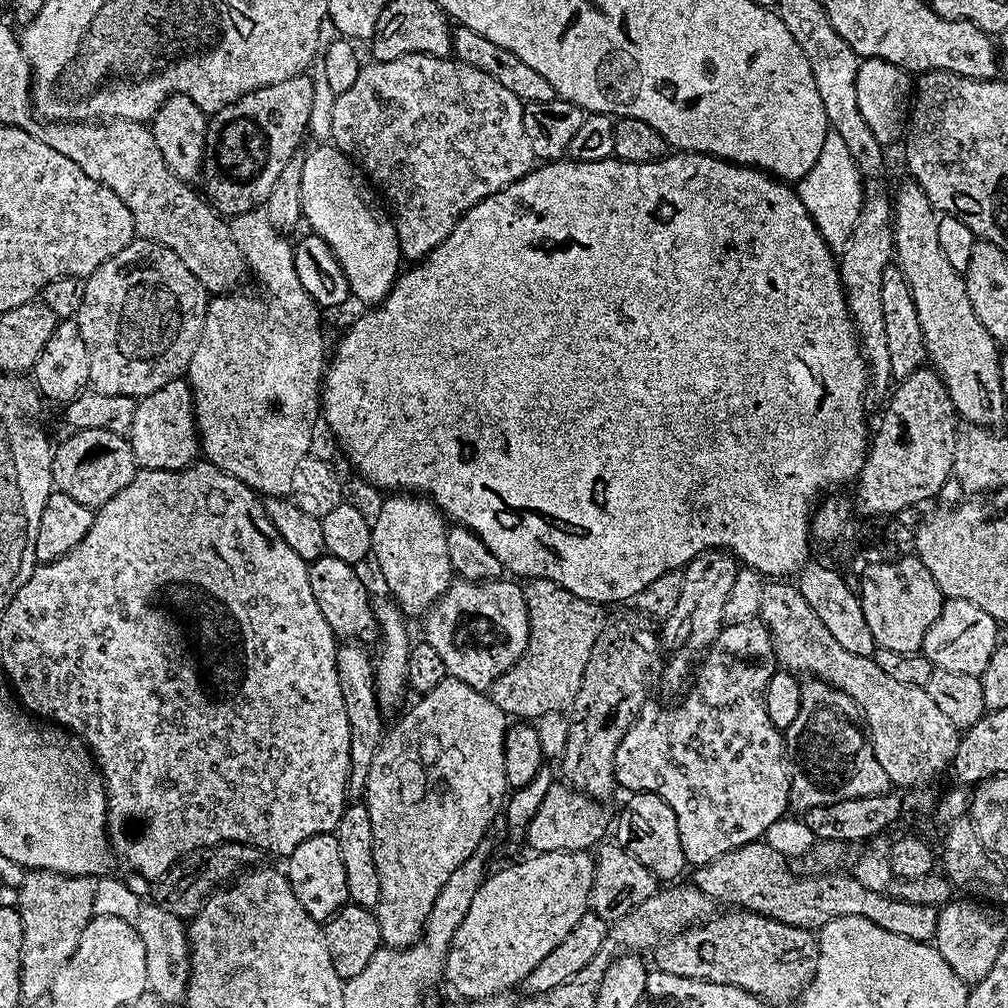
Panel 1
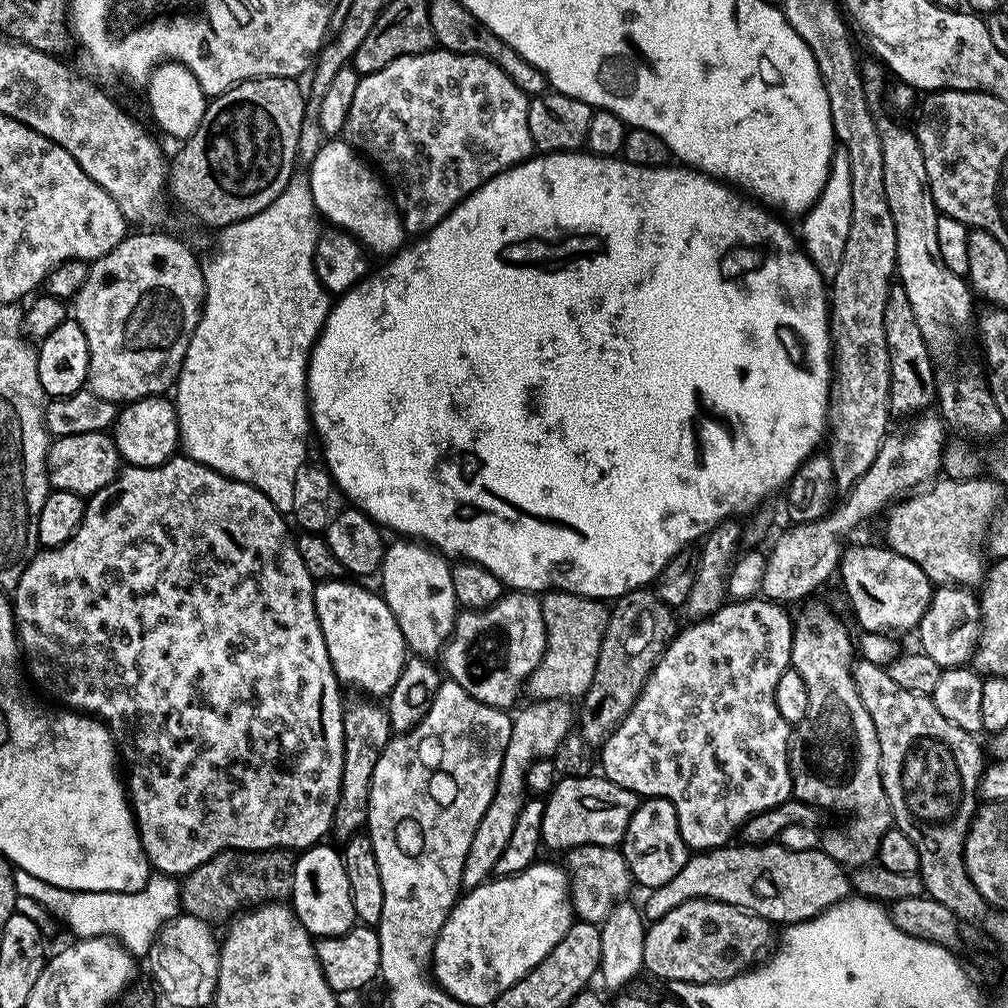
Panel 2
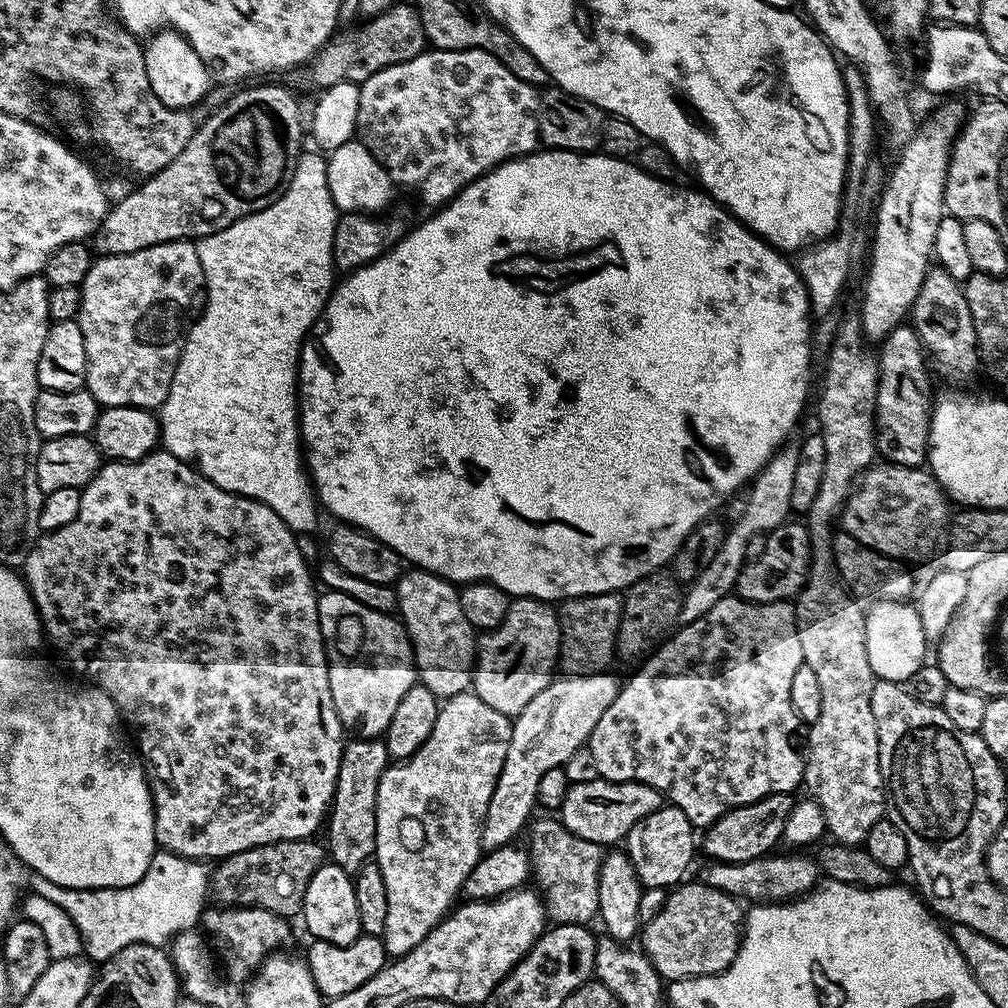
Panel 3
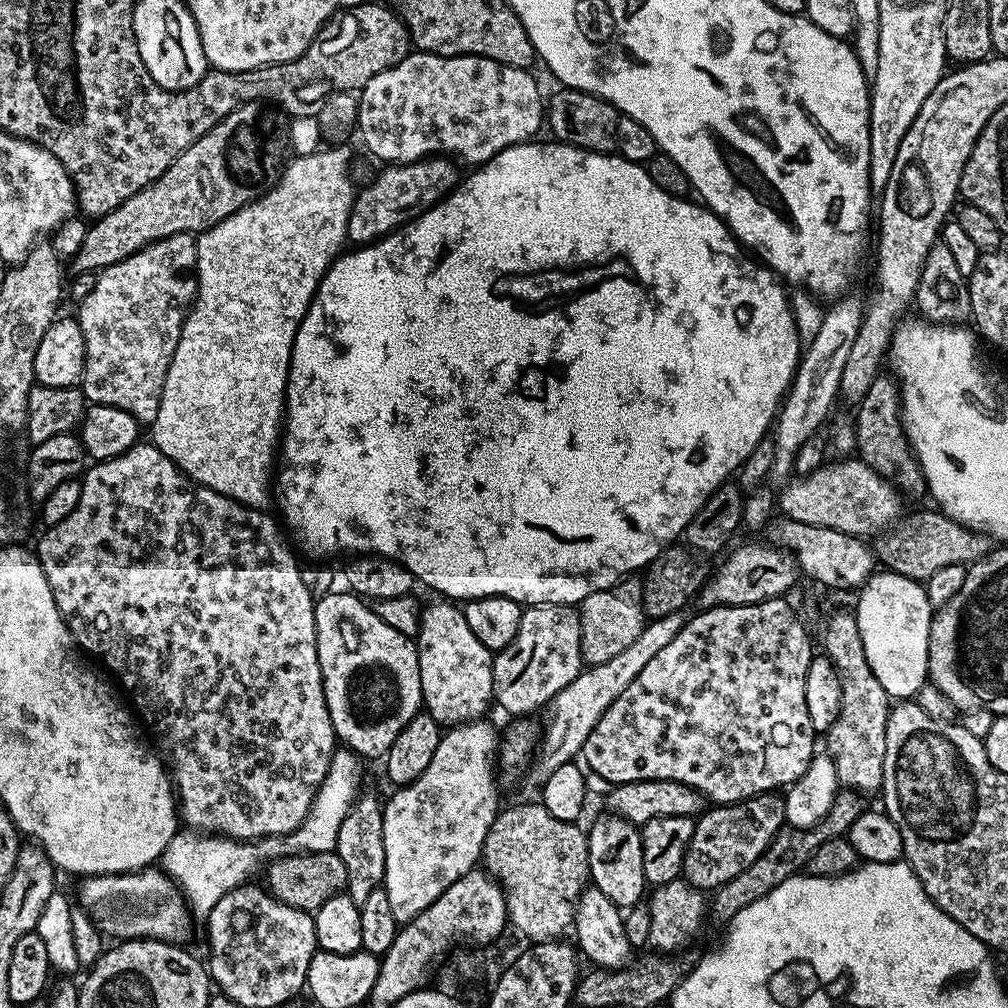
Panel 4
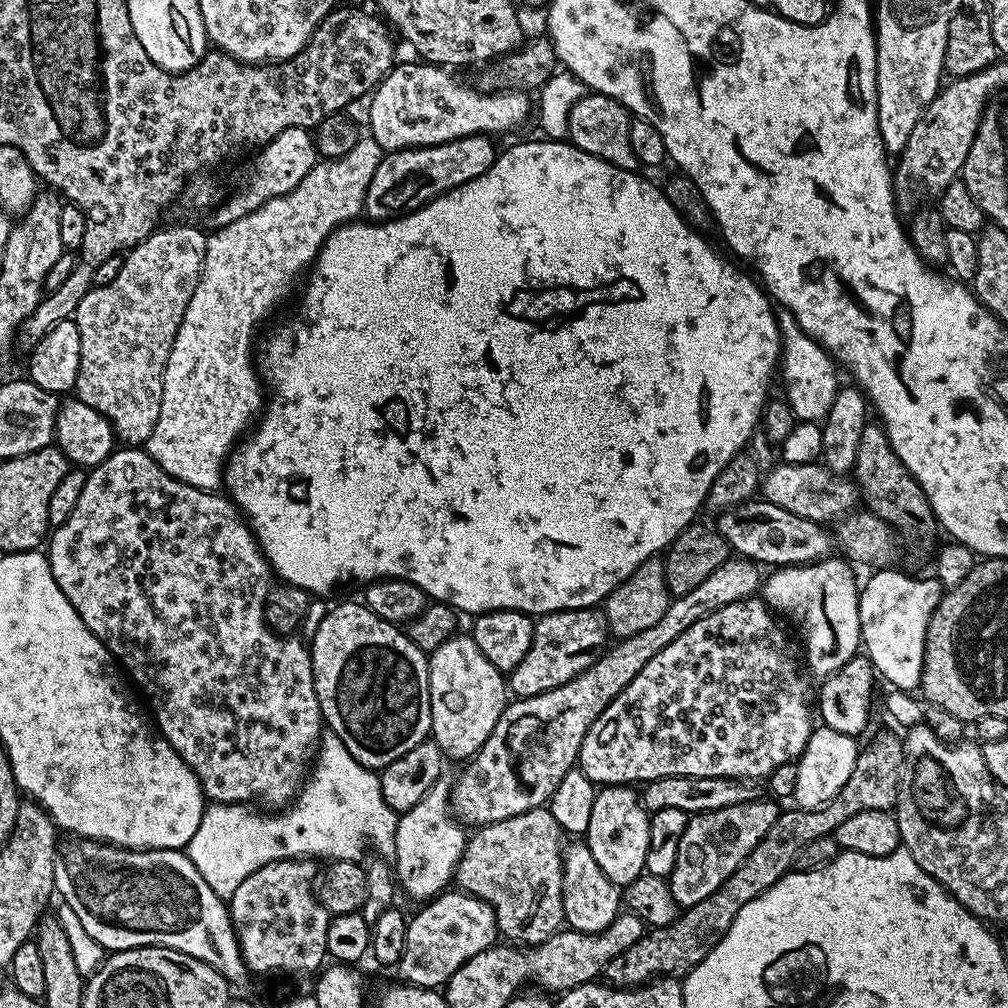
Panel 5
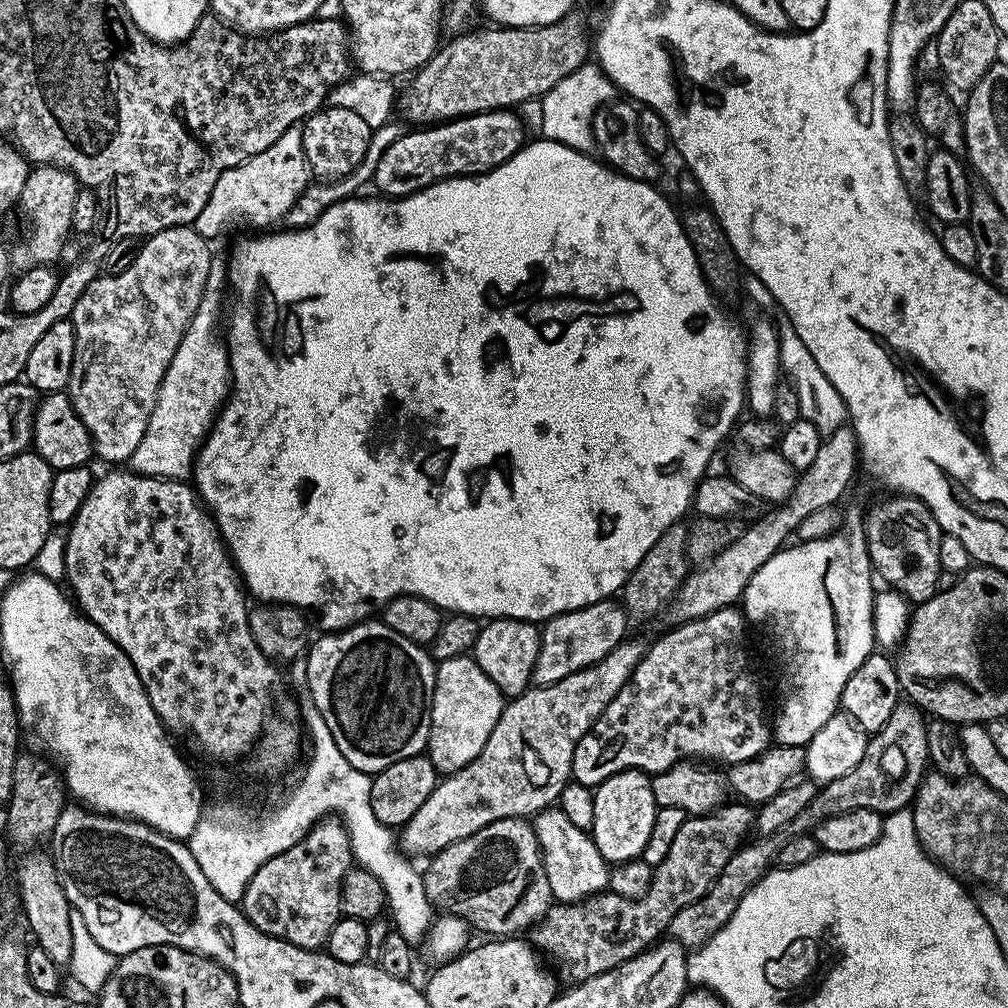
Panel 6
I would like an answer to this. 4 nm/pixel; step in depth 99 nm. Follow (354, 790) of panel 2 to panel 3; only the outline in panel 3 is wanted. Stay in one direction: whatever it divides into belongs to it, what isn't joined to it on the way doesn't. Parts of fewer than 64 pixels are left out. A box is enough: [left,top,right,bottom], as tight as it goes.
[326,737,390,876]

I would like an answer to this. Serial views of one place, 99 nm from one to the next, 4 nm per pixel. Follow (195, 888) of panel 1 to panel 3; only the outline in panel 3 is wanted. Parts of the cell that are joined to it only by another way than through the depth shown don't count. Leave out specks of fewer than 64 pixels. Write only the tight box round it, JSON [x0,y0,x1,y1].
[210,839,326,917]

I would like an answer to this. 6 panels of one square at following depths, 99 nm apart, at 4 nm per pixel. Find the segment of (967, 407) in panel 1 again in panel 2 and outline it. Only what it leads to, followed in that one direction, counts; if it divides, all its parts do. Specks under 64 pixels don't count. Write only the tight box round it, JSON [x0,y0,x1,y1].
[876,119,974,361]

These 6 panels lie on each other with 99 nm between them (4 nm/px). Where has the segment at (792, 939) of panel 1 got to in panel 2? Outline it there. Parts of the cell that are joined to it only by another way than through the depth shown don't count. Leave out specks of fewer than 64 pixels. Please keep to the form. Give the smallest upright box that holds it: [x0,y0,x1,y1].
[643,900,773,984]

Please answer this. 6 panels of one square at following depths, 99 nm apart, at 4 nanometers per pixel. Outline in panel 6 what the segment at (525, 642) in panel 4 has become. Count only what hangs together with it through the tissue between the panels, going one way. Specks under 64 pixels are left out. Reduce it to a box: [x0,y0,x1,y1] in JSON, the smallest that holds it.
[532,598,629,686]

